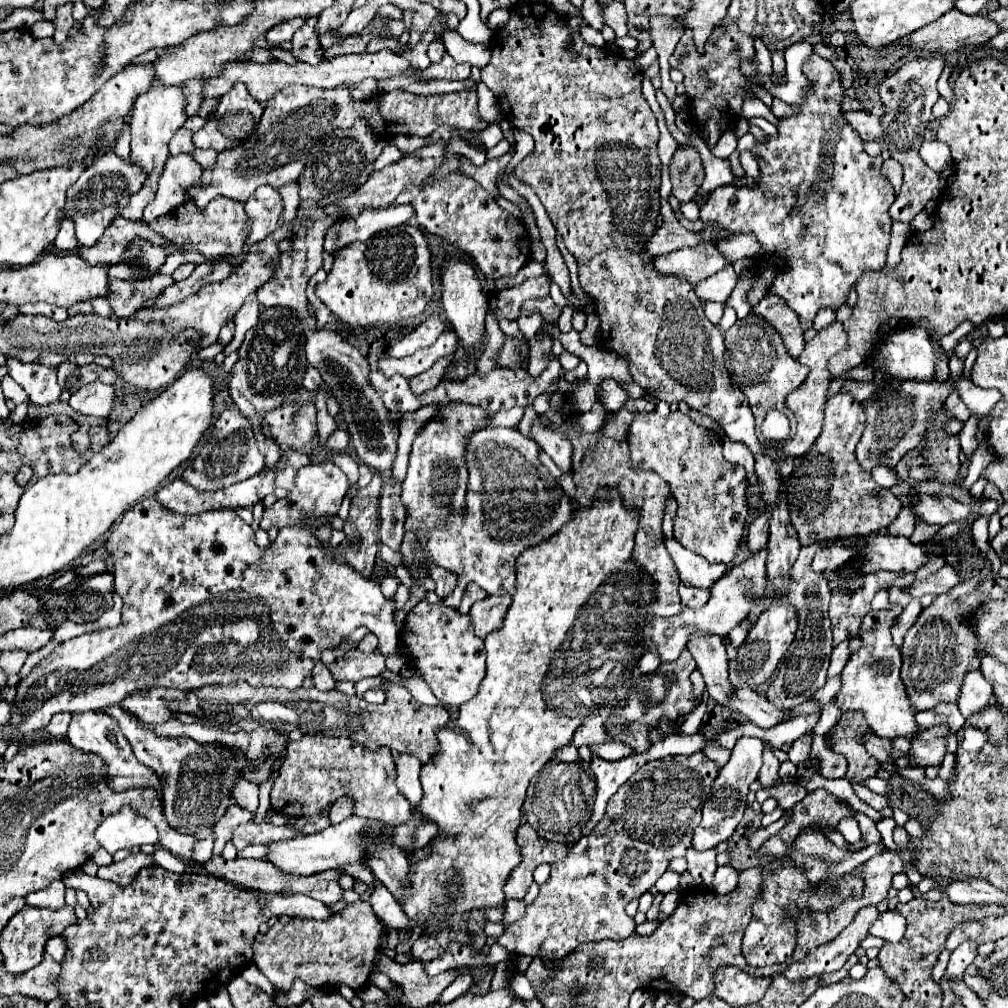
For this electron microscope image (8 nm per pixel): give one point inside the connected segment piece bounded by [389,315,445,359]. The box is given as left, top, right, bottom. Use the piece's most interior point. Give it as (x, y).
(426, 334)

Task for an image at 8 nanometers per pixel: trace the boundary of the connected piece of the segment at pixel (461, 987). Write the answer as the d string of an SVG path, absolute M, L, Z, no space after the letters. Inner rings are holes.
M459 977L459 979L455 979L443 993L441 993L441 999L439 999L439 1003L441 1005L445 1005L445 1003L449 1003L449 1001L455 1001L459 995L463 995L463 993L469 993L473 989L473 981L469 979L469 977Z

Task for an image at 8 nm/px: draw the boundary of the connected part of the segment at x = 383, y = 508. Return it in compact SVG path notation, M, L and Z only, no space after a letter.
M385 483L379 501L381 525L379 530L381 543L391 547L393 551L399 551L403 537L405 537L405 521L407 511L405 505L399 499L401 495L401 483Z

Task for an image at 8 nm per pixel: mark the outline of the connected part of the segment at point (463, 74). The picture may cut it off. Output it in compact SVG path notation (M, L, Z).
M449 53L443 55L441 63L431 63L425 71L421 71L421 79L469 79L471 65L457 63Z

